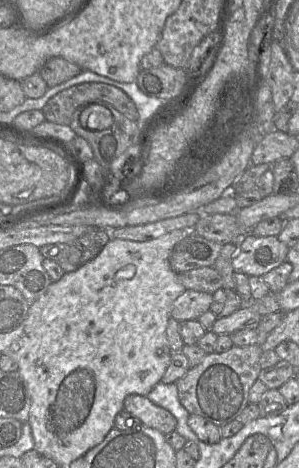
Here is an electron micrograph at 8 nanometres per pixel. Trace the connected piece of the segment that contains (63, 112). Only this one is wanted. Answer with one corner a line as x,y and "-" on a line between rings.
100,82
81,83
62,90
48,100
42,113
47,121
70,126
76,108
95,100
110,103
132,121
139,120
135,103
123,90

